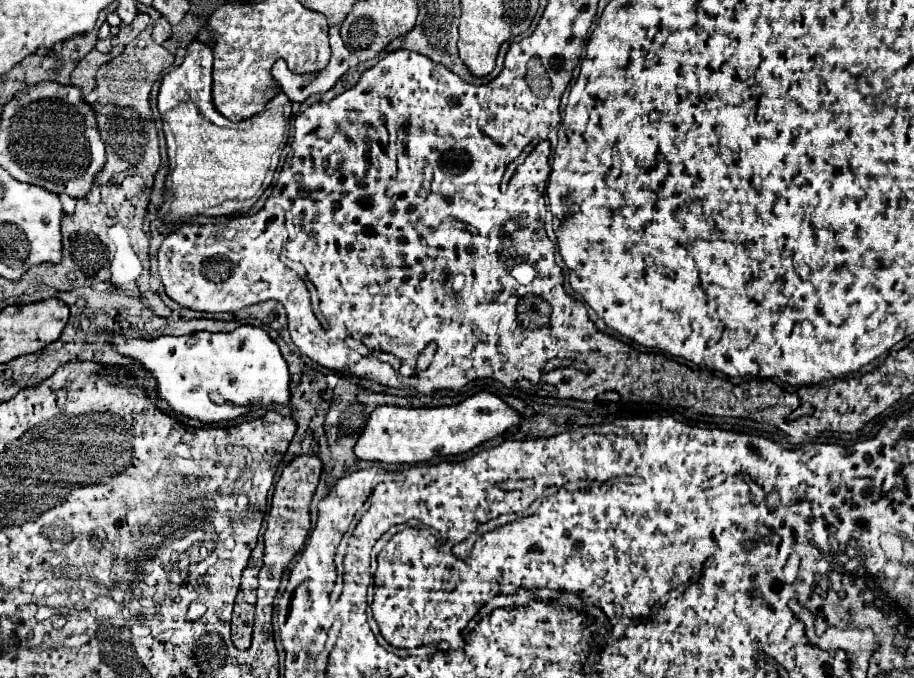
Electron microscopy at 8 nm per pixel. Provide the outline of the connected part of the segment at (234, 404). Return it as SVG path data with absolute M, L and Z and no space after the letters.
M240 326L232 332L200 332L192 336L160 336L154 340L126 338L104 332L110 346L136 362L156 380L156 394L174 412L204 424L233 420L249 412L253 404L290 406L290 374L278 344L256 326Z

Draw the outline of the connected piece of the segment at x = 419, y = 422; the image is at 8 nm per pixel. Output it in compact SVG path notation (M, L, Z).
M482 390L462 404L440 408L376 408L354 448L360 460L384 462L384 464L420 464L436 456L458 456L488 440L502 436L504 432L520 426L524 416L502 402L498 396Z

